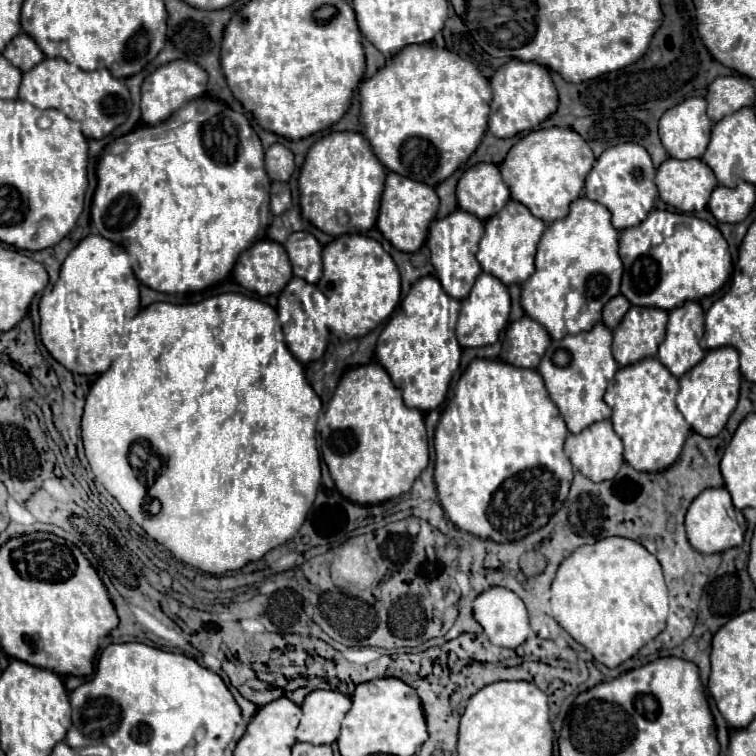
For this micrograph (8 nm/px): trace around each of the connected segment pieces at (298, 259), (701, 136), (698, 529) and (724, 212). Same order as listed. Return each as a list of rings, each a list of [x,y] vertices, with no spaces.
[[[295,231],[285,241],[285,249],[293,265],[293,275],[317,283],[321,277],[321,243],[307,231]]]
[[[691,97],[663,113],[659,135],[667,153],[675,159],[699,159],[711,133],[711,119],[705,113],[705,99]]]
[[[725,487],[709,489],[697,495],[697,499],[691,503],[687,515],[685,515],[685,527],[687,527],[687,537],[689,543],[701,551],[701,553],[721,553],[729,547],[737,547],[743,543],[743,533],[747,529],[743,513],[733,507],[731,495]]]
[[[741,181],[737,187],[719,185],[713,189],[709,209],[721,223],[739,223],[755,203],[755,187]]]

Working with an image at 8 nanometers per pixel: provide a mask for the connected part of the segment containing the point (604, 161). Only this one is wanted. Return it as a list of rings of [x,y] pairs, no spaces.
[[[619,143],[615,147],[605,149],[585,177],[585,197],[605,205],[611,211],[611,221],[617,231],[641,223],[653,209],[657,197],[655,167],[645,147],[637,143]]]

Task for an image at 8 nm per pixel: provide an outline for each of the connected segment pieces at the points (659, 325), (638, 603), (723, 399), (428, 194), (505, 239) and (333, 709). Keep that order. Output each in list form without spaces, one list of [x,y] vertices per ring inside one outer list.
[[[631,307],[625,317],[621,319],[621,323],[617,325],[617,329],[613,331],[613,357],[615,361],[625,367],[631,363],[637,363],[645,357],[655,357],[657,355],[657,347],[661,345],[661,341],[665,339],[665,325],[667,325],[667,313],[663,309],[655,309],[655,307]]]
[[[625,537],[579,547],[557,569],[551,585],[551,611],[577,643],[613,669],[665,629],[669,599],[661,565],[641,543]]]
[[[719,347],[711,349],[701,363],[697,363],[693,369],[689,369],[679,379],[679,391],[675,395],[675,403],[685,417],[685,423],[691,427],[691,433],[699,433],[703,437],[715,437],[725,427],[731,411],[737,405],[739,399],[739,385],[741,385],[741,373],[739,373],[739,353],[733,347]]]
[[[389,171],[387,181],[385,181],[385,191],[381,197],[377,227],[383,233],[383,237],[387,241],[391,241],[391,245],[395,249],[405,251],[405,253],[413,253],[423,245],[423,241],[427,237],[429,223],[435,219],[437,207],[439,207],[439,197],[431,185],[419,183],[419,181],[413,181],[409,177],[403,177],[403,175]]]
[[[511,199],[497,215],[493,215],[493,219],[485,221],[485,235],[477,251],[477,261],[481,269],[495,275],[505,285],[521,285],[529,279],[529,275],[533,275],[533,255],[537,253],[537,243],[541,241],[543,231],[545,223],[533,217],[523,203]]]
[[[311,691],[303,705],[303,717],[297,727],[297,741],[311,745],[333,743],[339,735],[343,715],[351,709],[351,699],[337,691]]]

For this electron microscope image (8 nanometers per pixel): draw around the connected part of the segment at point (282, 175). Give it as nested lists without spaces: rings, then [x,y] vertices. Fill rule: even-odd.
[[[283,143],[271,145],[265,151],[265,169],[273,181],[287,181],[295,169],[293,153]]]

